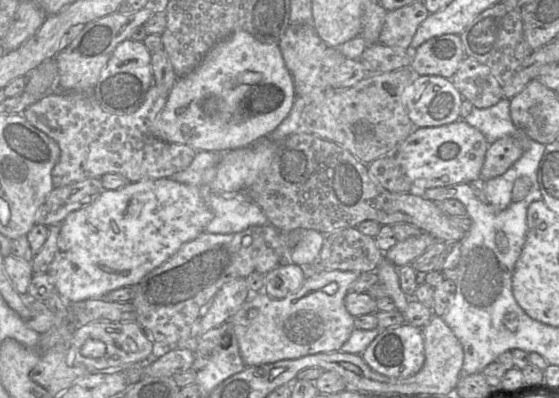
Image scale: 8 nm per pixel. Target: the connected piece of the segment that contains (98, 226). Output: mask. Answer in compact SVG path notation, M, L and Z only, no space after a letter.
M172 178L147 179L129 182L116 190L104 189L91 203L71 212L60 223L58 249L47 273L56 291L68 302L103 298L113 290L138 284L184 243L204 232L213 216L200 187L182 184Z

